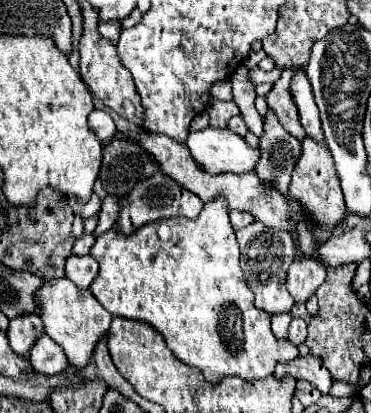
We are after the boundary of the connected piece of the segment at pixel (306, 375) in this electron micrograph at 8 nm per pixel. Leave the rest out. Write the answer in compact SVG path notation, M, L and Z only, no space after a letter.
M300 356L294 362L282 362L274 370L274 378L282 380L286 376L292 376L296 380L306 380L312 386L316 386L322 394L328 394L332 386L332 378L328 378L328 370L322 364L320 358L314 356Z

